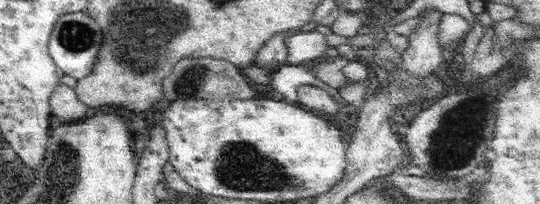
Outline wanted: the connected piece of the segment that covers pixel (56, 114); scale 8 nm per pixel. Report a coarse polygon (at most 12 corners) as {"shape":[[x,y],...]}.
{"shape":[[63,83],[51,94],[50,113],[63,124],[86,118],[87,108]]}

